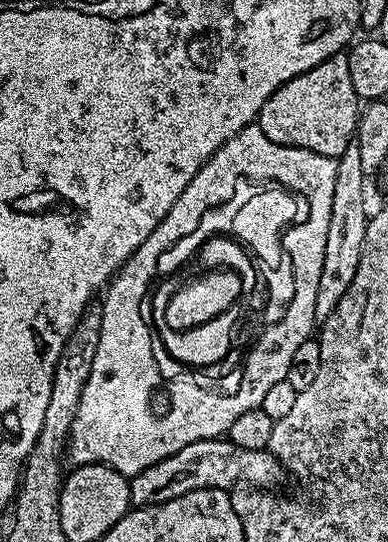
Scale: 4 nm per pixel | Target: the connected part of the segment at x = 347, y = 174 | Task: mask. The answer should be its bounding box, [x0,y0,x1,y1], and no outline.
[315,143,368,319]

